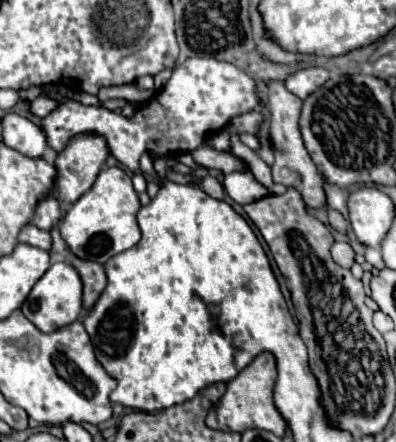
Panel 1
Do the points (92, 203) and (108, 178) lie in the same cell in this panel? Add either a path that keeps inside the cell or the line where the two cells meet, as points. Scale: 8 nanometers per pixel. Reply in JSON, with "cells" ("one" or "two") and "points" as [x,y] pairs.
{"cells":"one","points":[[105,207],[115,198]]}

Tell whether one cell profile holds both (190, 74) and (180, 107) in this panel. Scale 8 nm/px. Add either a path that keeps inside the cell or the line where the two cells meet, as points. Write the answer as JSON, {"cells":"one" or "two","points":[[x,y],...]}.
{"cells":"one","points":[[187,91]]}

